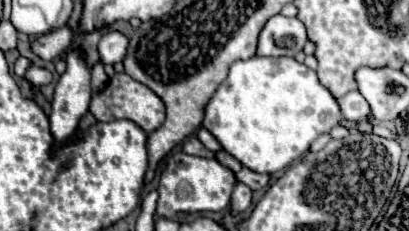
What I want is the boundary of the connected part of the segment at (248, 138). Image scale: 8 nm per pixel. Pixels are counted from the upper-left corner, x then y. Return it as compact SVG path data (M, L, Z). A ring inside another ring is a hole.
M250 57L246 61L236 61L230 67L228 77L216 89L212 99L204 107L204 123L222 145L226 153L238 159L244 167L256 173L276 173L284 171L292 161L306 155L310 143L336 127L342 119L336 99L322 87L316 73L292 57Z

